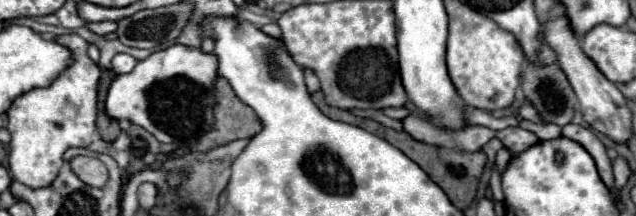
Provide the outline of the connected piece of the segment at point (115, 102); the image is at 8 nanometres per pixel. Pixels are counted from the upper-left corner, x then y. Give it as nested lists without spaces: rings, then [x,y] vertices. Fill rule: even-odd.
[[[173,45],[163,51],[149,55],[147,59],[139,61],[131,73],[117,75],[109,87],[105,109],[107,115],[117,121],[131,121],[135,125],[145,127],[151,135],[155,135],[161,143],[193,143],[203,133],[207,133],[215,125],[215,79],[217,79],[217,57],[215,53],[203,53],[201,49],[193,49],[187,45]]]

